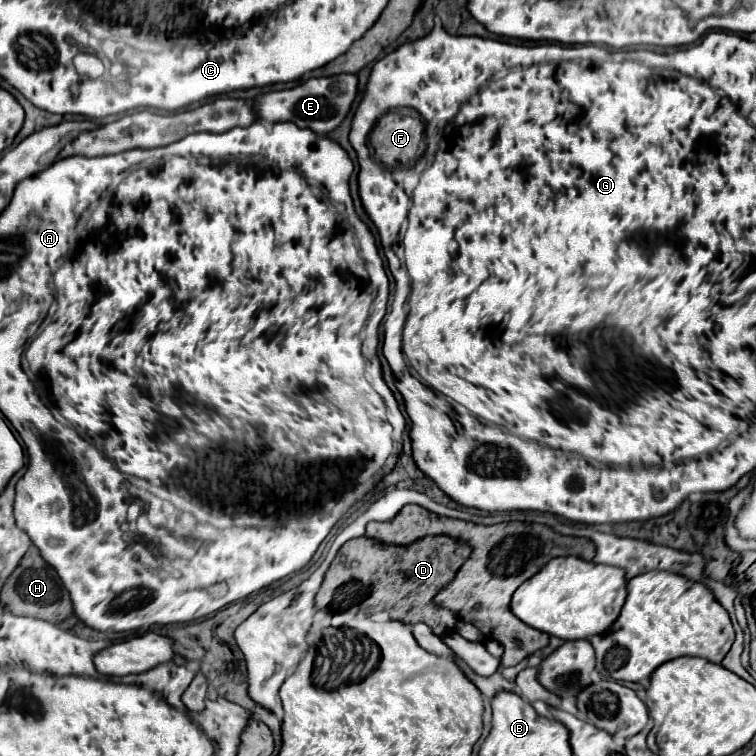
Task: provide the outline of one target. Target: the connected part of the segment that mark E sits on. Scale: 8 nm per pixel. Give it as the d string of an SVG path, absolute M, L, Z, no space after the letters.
M354 74L310 78L296 88L268 92L262 98L256 98L256 112L260 120L266 120L266 122L286 122L288 120L288 122L298 124L300 128L310 128L316 134L328 134L334 128L338 128L348 116L350 106L356 98L356 90L358 90L358 78Z

